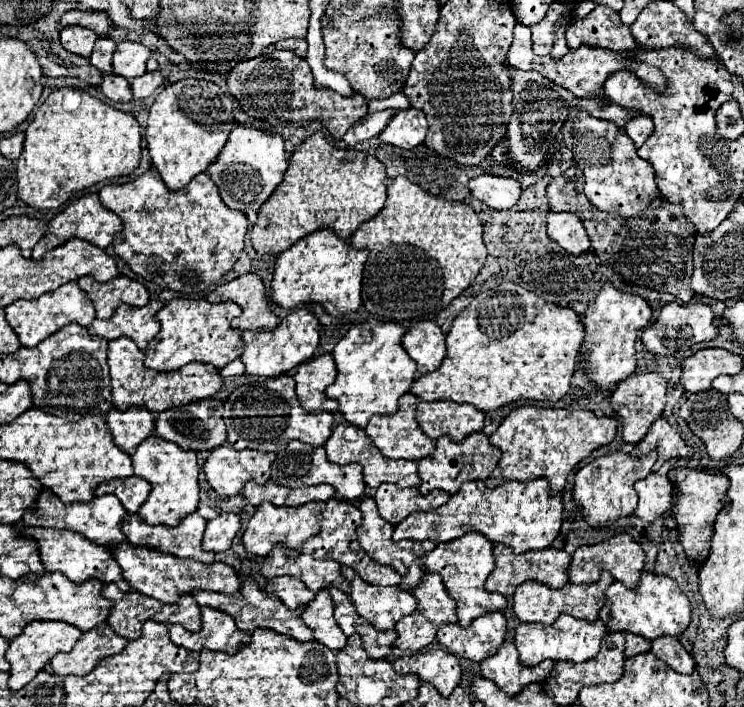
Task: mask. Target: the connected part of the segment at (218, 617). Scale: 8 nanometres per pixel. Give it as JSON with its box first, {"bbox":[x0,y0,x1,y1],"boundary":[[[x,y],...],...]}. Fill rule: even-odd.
{"bbox":[169,606,251,654],"boundary":[[[205,606],[201,608],[201,618],[203,618],[203,628],[201,632],[195,632],[195,634],[185,630],[183,626],[169,624],[171,640],[177,646],[183,646],[193,652],[219,650],[227,654],[235,654],[237,650],[241,650],[243,644],[251,642],[251,634],[237,630],[235,620],[221,610]]]}

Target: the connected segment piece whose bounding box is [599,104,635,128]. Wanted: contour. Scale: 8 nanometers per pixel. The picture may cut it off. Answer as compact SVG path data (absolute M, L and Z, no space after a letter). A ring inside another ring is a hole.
M607 104L607 106L603 106L603 108L601 108L601 112L599 112L599 118L609 120L609 122L617 124L619 128L623 128L623 126L633 118L633 116L635 116L633 112L625 110L625 108L617 106L617 104Z

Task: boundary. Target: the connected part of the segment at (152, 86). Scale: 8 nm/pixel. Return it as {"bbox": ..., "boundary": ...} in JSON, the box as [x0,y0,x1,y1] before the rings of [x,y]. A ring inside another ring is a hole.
{"bbox":[131,72,163,98],"boundary":[[[147,72],[147,74],[131,80],[131,88],[133,88],[135,98],[149,98],[161,84],[163,84],[163,76],[159,72],[155,72],[155,74]]]}

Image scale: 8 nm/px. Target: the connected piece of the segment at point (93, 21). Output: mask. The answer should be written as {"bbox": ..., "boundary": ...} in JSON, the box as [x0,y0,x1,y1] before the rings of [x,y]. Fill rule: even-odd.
{"bbox":[57,10,111,36],"boundary":[[[69,10],[63,14],[63,18],[59,20],[57,28],[63,30],[67,26],[83,26],[83,28],[89,28],[93,30],[95,34],[99,36],[105,36],[109,26],[111,26],[111,20],[105,12],[91,12],[91,10]]]}

